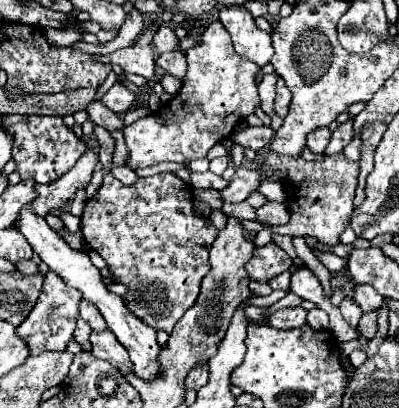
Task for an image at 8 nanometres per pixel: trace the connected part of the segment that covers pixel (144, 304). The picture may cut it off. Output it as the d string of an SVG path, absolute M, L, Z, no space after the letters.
M111 174L105 176L101 188L87 200L81 216L81 232L91 250L95 250L109 266L113 282L127 286L125 306L137 314L153 330L173 332L185 310L193 306L199 294L199 284L209 272L209 246L217 238L217 228L207 216L197 216L193 206L193 190L175 174L157 174L139 178L135 184L125 186Z

